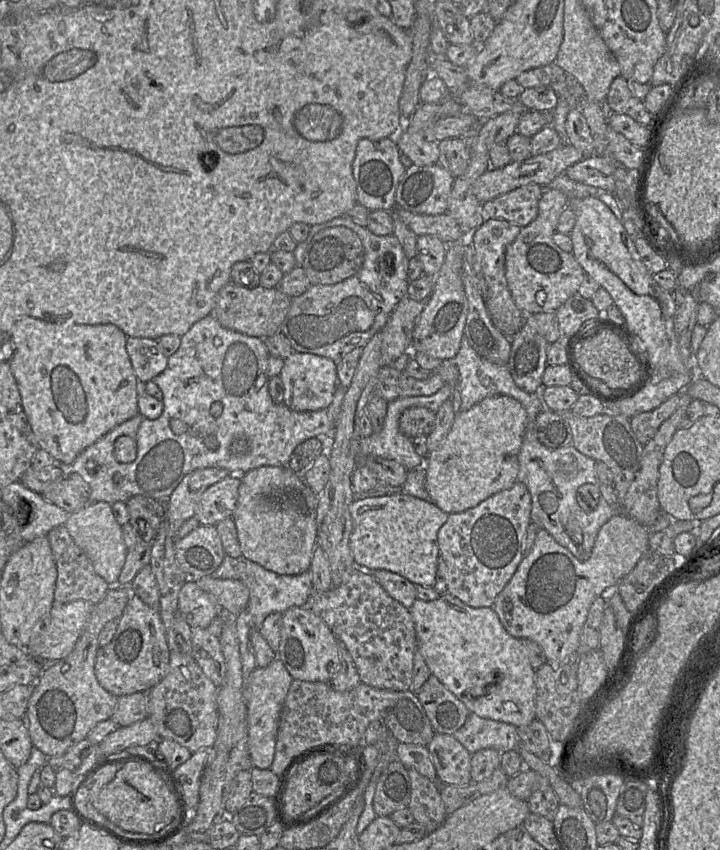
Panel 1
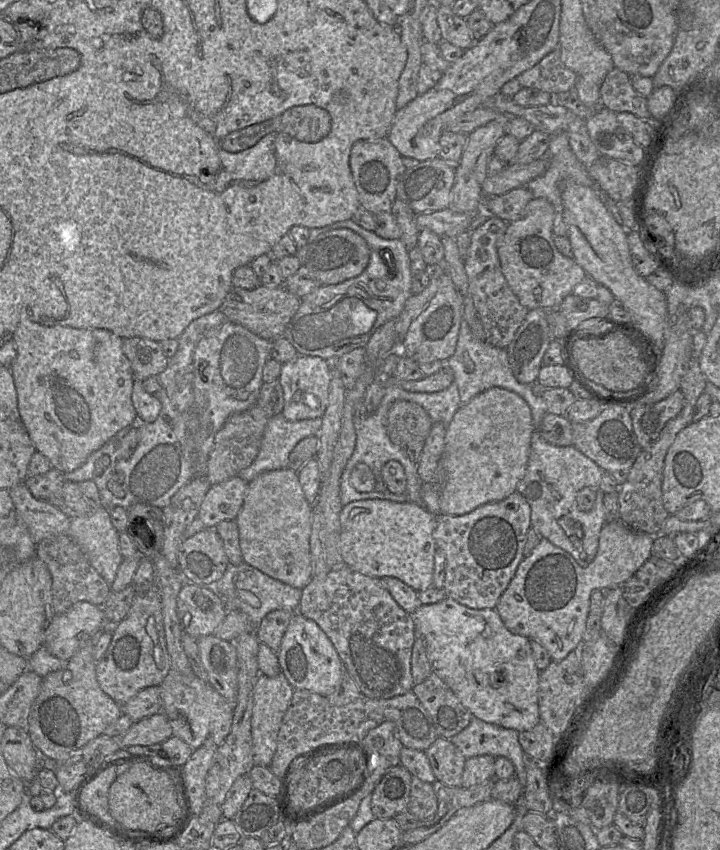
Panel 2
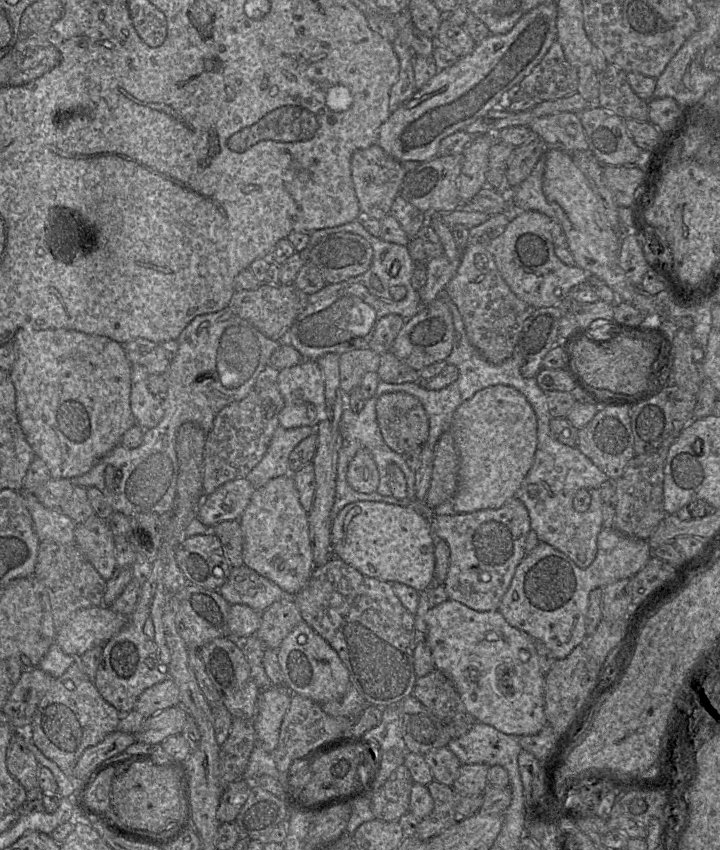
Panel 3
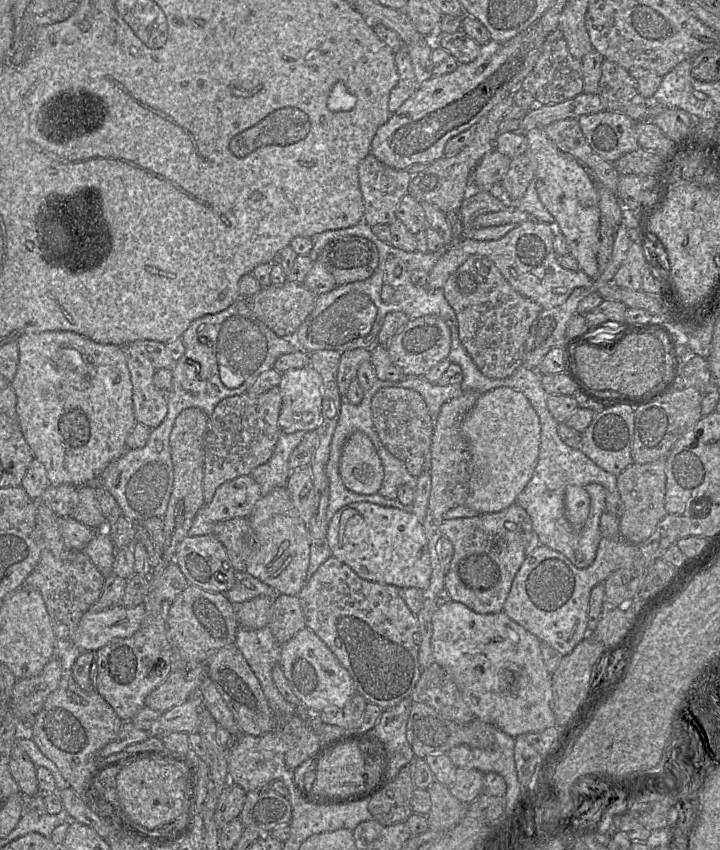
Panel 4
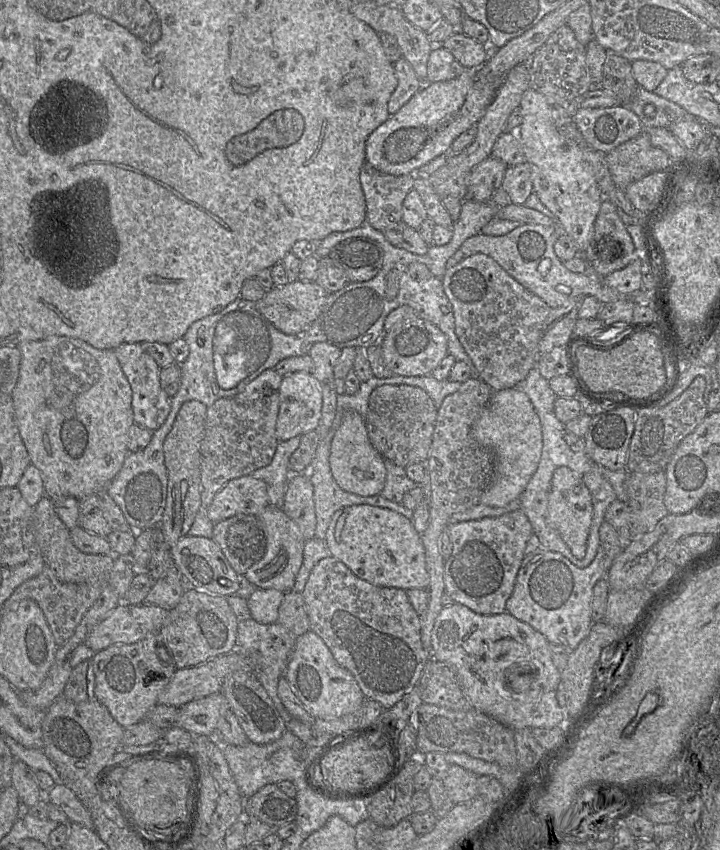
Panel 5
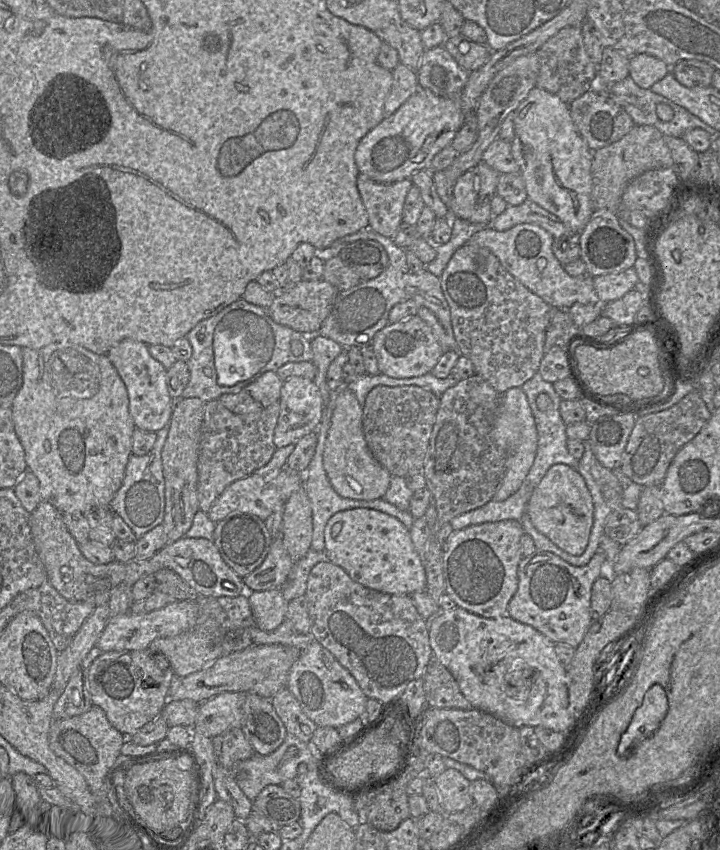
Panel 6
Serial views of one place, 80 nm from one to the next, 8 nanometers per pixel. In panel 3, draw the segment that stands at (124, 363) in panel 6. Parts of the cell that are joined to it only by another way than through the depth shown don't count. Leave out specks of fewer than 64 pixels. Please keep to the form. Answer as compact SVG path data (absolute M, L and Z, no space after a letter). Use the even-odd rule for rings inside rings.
M131 364L130 406L136 424L144 429L155 427L163 417L162 400L148 389L149 373L140 364Z

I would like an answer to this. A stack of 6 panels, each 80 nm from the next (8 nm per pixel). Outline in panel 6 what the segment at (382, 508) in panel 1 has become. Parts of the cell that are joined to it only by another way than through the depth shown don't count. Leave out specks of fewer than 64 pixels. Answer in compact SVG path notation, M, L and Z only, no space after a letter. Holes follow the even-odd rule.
M370 508L339 511L329 519L325 526L324 543L329 561L343 568L353 581L367 588L393 595L412 595L426 589L426 572L412 543L410 530L391 515Z

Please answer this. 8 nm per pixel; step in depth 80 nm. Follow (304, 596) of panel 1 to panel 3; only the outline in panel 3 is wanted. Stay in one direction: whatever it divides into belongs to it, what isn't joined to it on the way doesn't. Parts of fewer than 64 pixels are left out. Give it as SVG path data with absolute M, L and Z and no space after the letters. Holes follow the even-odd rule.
M245 565L236 568L232 567L227 581L217 591L230 605L244 604L251 607L258 613L263 613L276 601L295 596L287 594L278 585L259 575L257 572Z

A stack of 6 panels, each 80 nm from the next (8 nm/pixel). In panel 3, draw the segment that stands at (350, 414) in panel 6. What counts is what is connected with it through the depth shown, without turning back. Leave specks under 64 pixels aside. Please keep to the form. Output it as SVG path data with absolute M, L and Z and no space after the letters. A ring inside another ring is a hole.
M360 449L356 452L348 465L346 479L357 492L370 494L377 490L380 477L369 450Z

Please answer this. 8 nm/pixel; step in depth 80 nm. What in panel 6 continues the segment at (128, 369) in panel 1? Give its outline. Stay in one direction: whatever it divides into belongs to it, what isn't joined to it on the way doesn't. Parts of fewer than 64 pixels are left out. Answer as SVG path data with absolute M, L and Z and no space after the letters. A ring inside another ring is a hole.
M54 342L40 349L21 348L23 383L11 410L28 470L39 481L42 501L49 502L62 514L80 512L85 516L93 507L110 506L122 485L136 428L129 414L129 397L123 380L107 355L95 354L71 342Z

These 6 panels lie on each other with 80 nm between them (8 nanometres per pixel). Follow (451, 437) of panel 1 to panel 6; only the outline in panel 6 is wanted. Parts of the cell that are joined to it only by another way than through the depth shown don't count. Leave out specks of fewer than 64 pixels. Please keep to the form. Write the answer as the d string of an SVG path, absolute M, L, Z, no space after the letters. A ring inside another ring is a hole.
M512 387L500 394L494 425L490 431L492 440L506 452L506 470L501 485L491 500L503 501L522 485L533 465L537 450L537 429L527 396L521 387Z

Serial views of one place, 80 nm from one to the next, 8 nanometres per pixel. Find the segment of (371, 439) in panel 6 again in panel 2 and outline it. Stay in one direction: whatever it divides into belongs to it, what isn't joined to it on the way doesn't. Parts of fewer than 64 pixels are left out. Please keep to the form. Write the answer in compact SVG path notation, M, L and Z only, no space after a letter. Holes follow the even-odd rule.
M397 400L387 413L386 431L392 443L406 449L411 441L425 440L433 421L419 404Z

